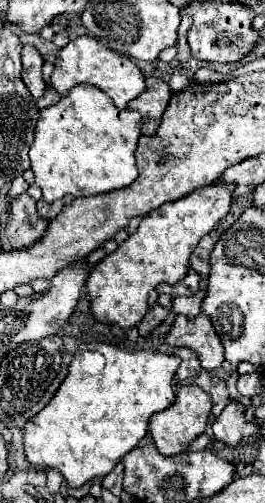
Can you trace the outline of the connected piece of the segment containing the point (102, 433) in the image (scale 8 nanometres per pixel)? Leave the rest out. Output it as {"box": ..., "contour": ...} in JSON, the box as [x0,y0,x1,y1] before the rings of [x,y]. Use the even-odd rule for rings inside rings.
{"box":[24,343,180,487],"contour":[[[94,343],[79,349],[70,363],[68,377],[62,381],[56,397],[26,423],[24,451],[34,467],[50,467],[64,475],[70,487],[80,487],[92,477],[108,475],[122,457],[132,451],[148,433],[148,421],[154,413],[168,409],[176,395],[172,391],[172,379],[180,367],[180,357],[156,353],[156,351],[124,351],[119,346]]]}

